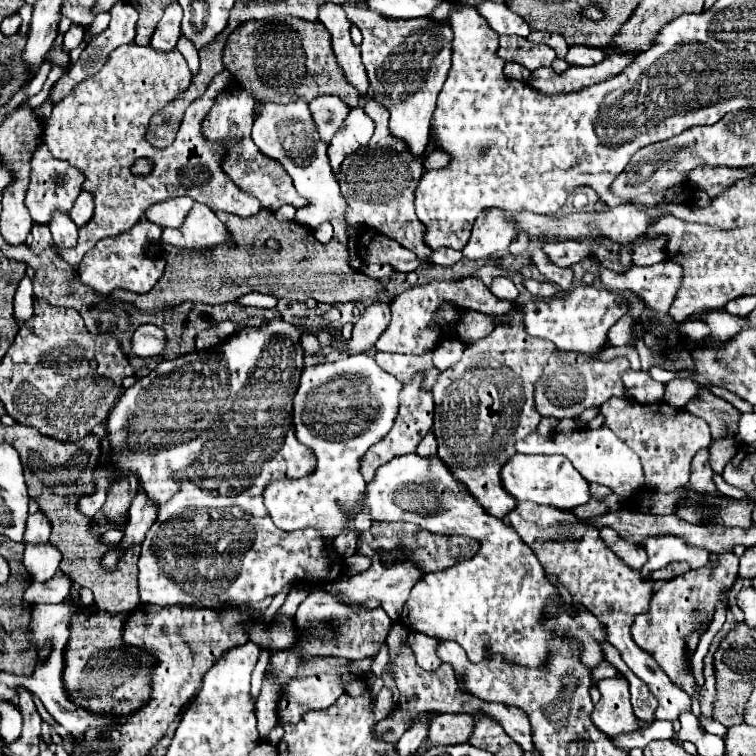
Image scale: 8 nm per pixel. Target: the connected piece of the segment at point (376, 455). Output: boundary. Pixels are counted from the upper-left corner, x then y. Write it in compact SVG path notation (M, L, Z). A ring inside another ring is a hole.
M419 373L419 377L415 377L415 381L407 383L399 395L401 399L401 405L399 405L399 415L395 419L395 425L393 429L387 433L387 437L383 441L379 441L377 445L373 445L363 461L361 461L361 473L365 477L365 481L371 481L371 477L375 477L375 469L381 467L383 463L391 461L393 457L399 457L399 455L407 455L407 453L415 453L417 445L421 443L421 439L431 431L431 425L433 425L433 395L427 393L423 389L423 373Z

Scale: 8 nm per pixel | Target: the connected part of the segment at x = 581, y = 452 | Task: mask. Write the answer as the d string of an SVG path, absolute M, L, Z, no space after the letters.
M601 425L597 429L575 429L571 435L563 435L557 431L551 431L549 435L539 435L537 431L529 433L525 439L515 443L515 449L519 453L541 453L541 455L563 455L567 457L575 469L589 481L609 487L619 497L631 497L635 491L639 491L643 483L643 467L637 457L607 425Z

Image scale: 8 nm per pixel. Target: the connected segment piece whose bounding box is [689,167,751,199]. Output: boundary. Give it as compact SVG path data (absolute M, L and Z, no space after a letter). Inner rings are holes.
M699 167L691 171L689 181L695 183L701 191L705 191L711 199L715 199L715 195L719 195L723 189L727 189L735 181L741 181L741 177L751 177L751 173L729 167Z

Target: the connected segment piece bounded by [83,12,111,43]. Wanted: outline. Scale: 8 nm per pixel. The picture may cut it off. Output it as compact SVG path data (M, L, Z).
M109 12L97 15L93 23L91 23L91 25L86 28L83 40L87 43L91 42L93 38L95 38L97 35L99 35L99 33L101 33L108 27L110 18L111 15Z

